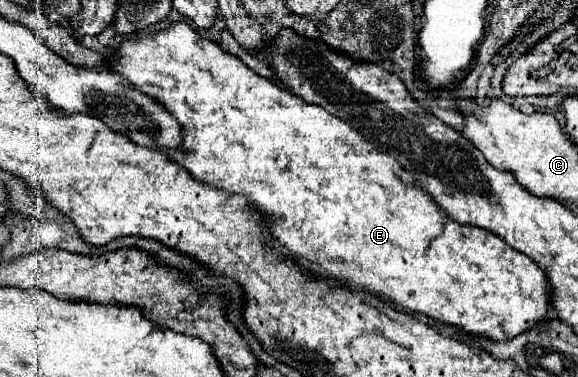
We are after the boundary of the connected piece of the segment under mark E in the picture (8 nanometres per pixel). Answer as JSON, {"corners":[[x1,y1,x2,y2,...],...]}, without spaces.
{"corners":[[173,23,169,29,159,31,151,37,143,37,137,41,125,41,119,47,119,57,111,57,109,59,109,69,123,75,129,83,133,83,139,91,143,91,145,95,157,99,159,103,163,103,163,107,181,123,183,127,183,143,187,147,187,153,177,153,177,151,167,151,169,157,179,163,181,167,185,167,197,181,203,181,211,187,217,189,225,189,231,193,239,193,249,197,257,209,261,213,267,215,267,219,271,221,271,235,275,237,275,243,279,243,279,247,299,255,301,259,307,259,309,263,319,265,319,269,325,275,337,277,337,279,345,279,349,283,353,283,355,287,363,287,371,293,377,293,379,297,393,301,397,307,405,307,407,313,419,313,425,315,437,323,445,323,447,327,455,327,461,333,467,333,471,337,485,337,489,341,507,341,513,339,521,333,527,333,539,325,543,325,549,319,549,309,551,309,551,293,553,287,547,279,547,275,539,269,539,265,535,265,527,255,523,257,523,253,515,251,513,247,509,247,501,237,497,237,495,233,481,229,481,227,473,227,473,225,461,225,457,221,453,221,451,217,447,217,443,213,443,209,431,199,431,195,427,195,421,187,421,183,415,179,415,175,411,175,409,171,405,171,399,161,391,155,385,155,383,151,375,149,369,141,363,139,363,135,359,131,355,131,353,127,349,127,343,119,327,113,323,107,313,105,313,103,305,103,303,99,299,99,297,95,277,87,275,83,271,83,265,77,259,77,253,69,249,69,239,57,225,53,217,43,199,37,187,23]]}

